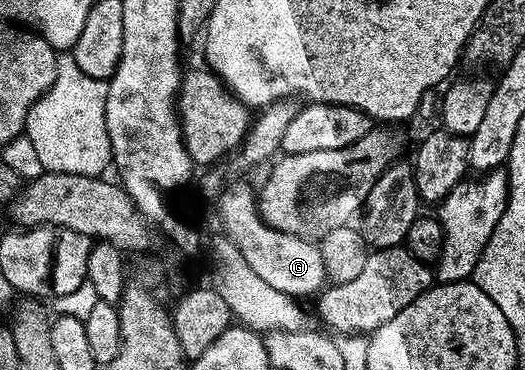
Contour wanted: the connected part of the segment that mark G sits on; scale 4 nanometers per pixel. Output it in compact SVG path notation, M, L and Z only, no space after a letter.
M236 182L231 186L232 183L218 198L218 203L220 202L220 222L224 225L222 230L237 246L239 252L242 252L243 259L246 260L247 264L250 264L250 268L254 270L255 275L259 279L266 280L267 284L280 292L291 294L295 299L304 300L307 294L312 294L311 296L319 295L320 291L325 289L327 279L319 245L314 242L307 242L305 238L299 238L297 234L282 232L265 222L260 215L257 191L255 189L251 190L244 182Z

